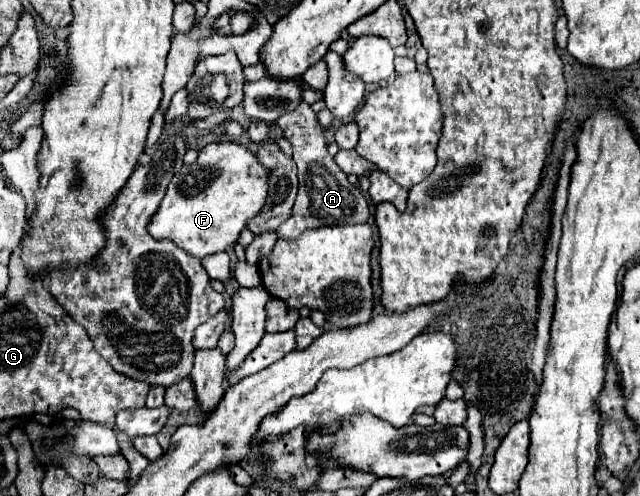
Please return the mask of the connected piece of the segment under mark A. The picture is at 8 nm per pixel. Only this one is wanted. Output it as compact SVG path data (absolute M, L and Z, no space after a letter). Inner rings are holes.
M299 102L293 112L283 114L277 120L285 138L293 146L293 160L299 168L299 192L293 206L291 218L277 228L279 238L299 238L305 230L321 228L321 226L353 226L367 222L369 204L359 188L355 188L341 168L335 164L333 156L327 152L327 144L323 138L323 126L317 122L317 114L311 110L307 102Z

